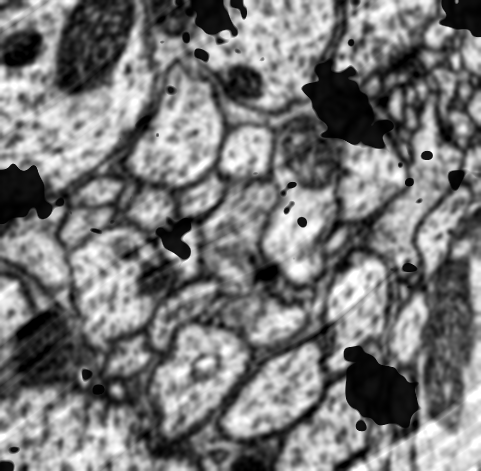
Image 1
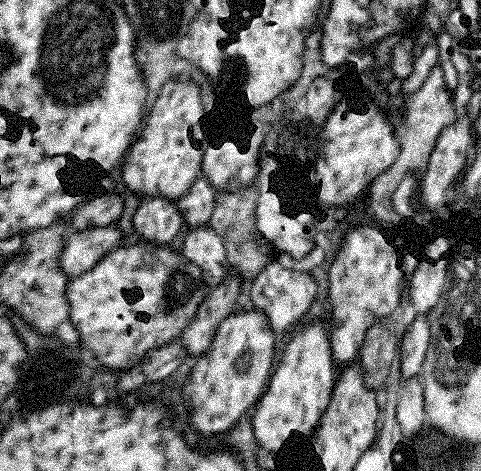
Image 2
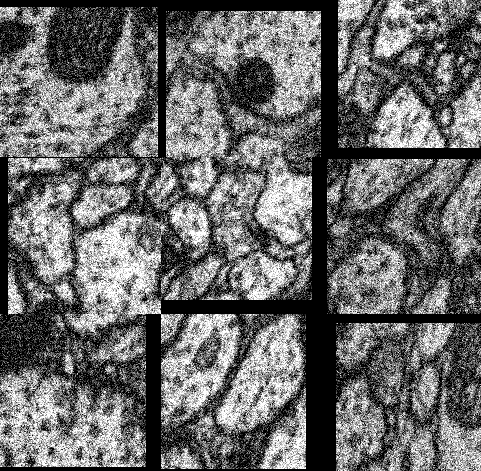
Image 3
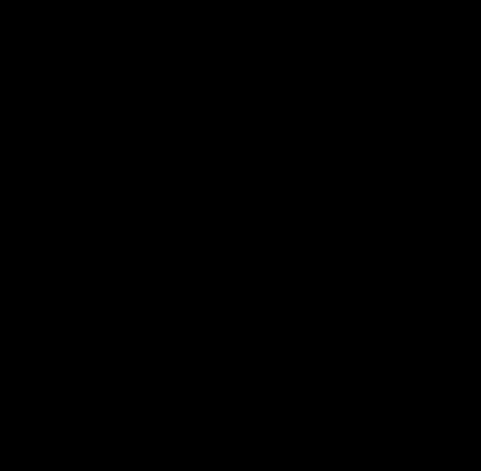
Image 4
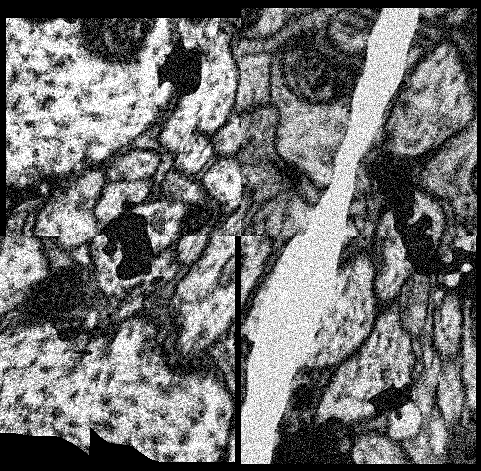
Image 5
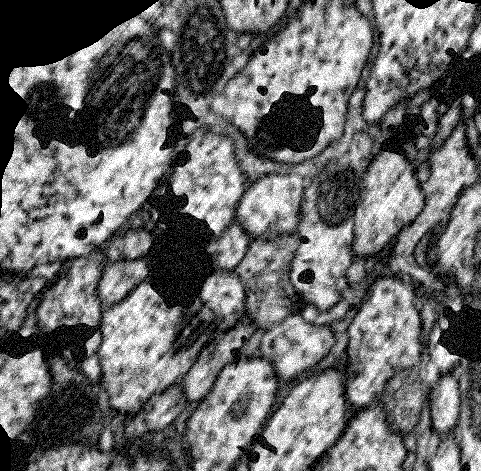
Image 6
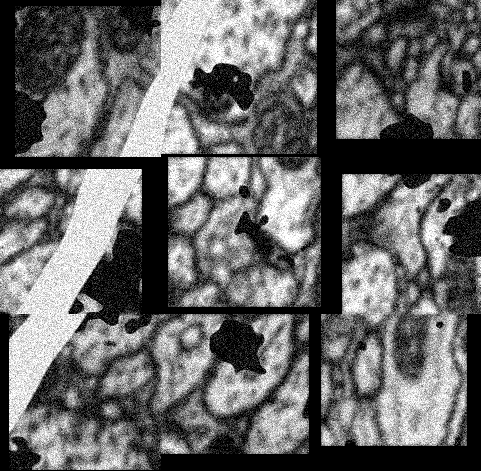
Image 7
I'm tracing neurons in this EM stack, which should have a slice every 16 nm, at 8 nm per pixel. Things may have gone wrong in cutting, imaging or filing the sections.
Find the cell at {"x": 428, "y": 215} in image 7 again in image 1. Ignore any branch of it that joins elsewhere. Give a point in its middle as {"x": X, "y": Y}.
{"x": 434, "y": 236}

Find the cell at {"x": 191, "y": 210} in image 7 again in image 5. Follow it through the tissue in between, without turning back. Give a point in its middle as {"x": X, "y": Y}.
{"x": 227, "y": 141}

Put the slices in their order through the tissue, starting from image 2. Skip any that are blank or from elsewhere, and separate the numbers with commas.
2, 6, 3, 5, 1, 7

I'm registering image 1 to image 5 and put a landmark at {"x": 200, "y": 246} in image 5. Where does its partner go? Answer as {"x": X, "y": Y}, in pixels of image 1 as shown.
{"x": 168, "y": 338}

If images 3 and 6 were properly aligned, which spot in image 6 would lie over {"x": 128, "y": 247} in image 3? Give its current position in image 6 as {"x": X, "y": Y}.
{"x": 148, "y": 313}

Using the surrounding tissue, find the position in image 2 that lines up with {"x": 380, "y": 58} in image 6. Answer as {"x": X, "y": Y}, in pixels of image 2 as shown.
{"x": 337, "y": 1}

